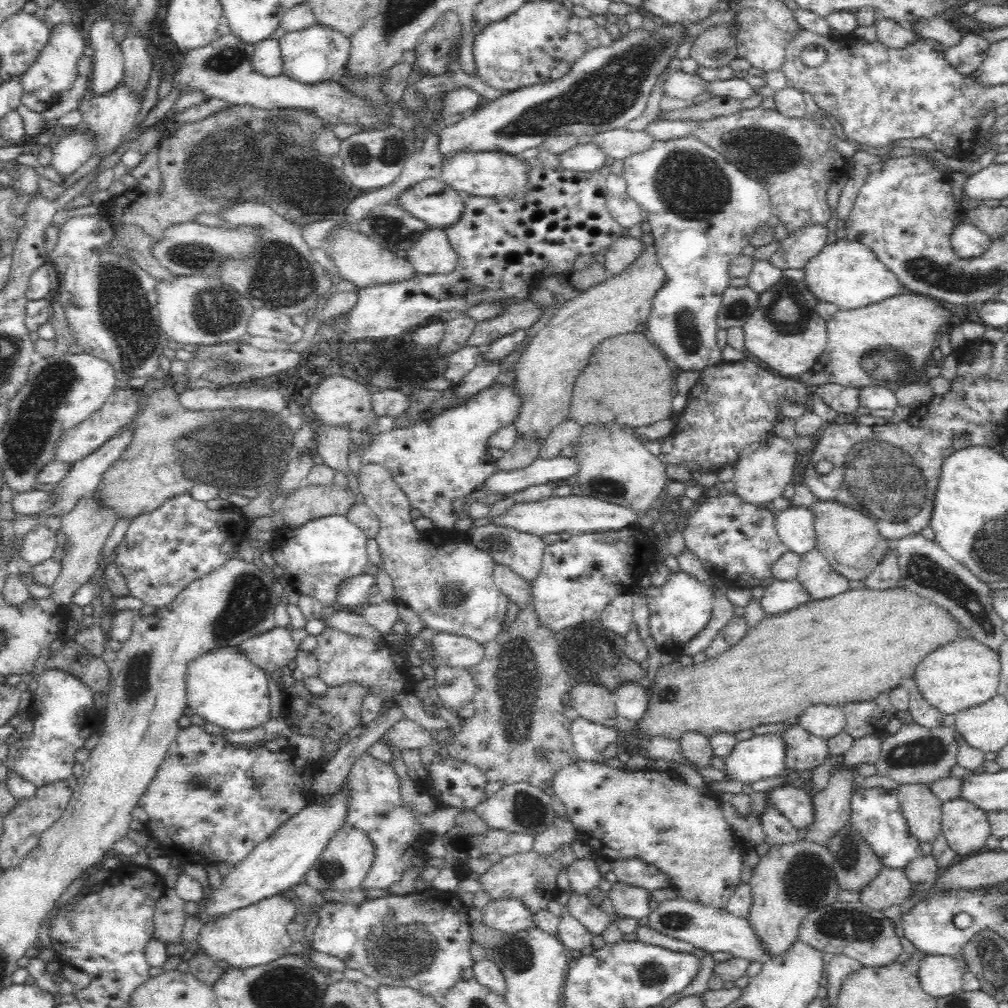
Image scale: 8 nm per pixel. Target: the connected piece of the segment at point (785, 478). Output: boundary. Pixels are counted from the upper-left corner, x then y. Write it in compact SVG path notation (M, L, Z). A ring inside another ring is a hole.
M772 436L767 442L748 444L740 450L733 466L732 481L736 486L735 494L748 504L770 507L772 501L782 496L784 487L793 480L794 464L796 464L796 452L785 438Z

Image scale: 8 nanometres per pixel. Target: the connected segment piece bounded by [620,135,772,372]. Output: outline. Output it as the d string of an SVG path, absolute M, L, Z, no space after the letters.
M694 135L684 136L684 138L674 138L672 140L653 141L646 150L634 152L634 154L630 154L630 156L624 158L623 170L620 172L620 175L622 175L626 181L628 195L630 195L630 198L632 198L642 210L641 216L643 217L643 221L648 222L652 227L651 233L654 237L656 259L666 274L666 283L656 291L652 299L651 313L647 318L646 330L644 330L646 339L654 344L660 352L665 354L672 365L678 366L678 368L681 368L683 371L699 370L700 372L704 367L720 363L723 359L721 348L719 348L717 342L719 326L716 325L716 318L718 318L720 304L722 304L722 294L724 290L728 288L731 279L729 274L730 262L734 258L741 256L741 250L749 244L752 234L771 218L770 198L767 191L758 181L748 178L748 175L744 174L744 171L738 170L738 167L728 162L725 156L722 156L722 154L716 152L716 150L698 140Z

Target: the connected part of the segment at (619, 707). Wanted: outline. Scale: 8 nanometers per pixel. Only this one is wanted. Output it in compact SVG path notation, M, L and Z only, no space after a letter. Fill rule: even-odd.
M628 682L613 691L616 713L630 722L640 721L646 713L650 694L639 683Z

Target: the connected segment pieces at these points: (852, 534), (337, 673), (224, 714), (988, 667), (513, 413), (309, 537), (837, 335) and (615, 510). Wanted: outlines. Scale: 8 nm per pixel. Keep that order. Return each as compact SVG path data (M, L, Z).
M818 501L810 506L814 513L816 546L836 572L848 580L864 580L882 557L892 549L893 543L877 529L876 519L861 509L834 501Z
M325 627L320 634L316 635L316 638L317 646L311 653L319 662L317 675L327 687L360 684L367 689L368 696L372 694L384 698L385 704L392 703L395 694L414 694L418 681L409 672L405 673L402 666L396 666L388 647L375 645L367 639L332 627Z
M222 646L188 662L186 694L188 708L207 723L239 732L252 730L271 720L268 678L265 670L252 664L237 647Z
M957 637L927 654L917 666L912 682L931 706L945 716L955 716L962 710L984 704L997 696L1000 678L1001 662L998 652L973 638Z
M493 383L464 404L446 409L428 420L409 427L395 426L384 432L377 431L359 456L361 464L380 464L387 468L406 493L411 508L418 508L421 516L430 518L436 529L455 531L458 515L452 510L452 502L474 492L496 471L494 458L488 453L488 437L503 426L513 428L521 404L513 384Z
M336 514L315 518L296 528L284 526L274 531L270 550L275 562L283 569L282 576L287 579L289 584L294 584L301 594L316 598L325 607L335 606L340 584L347 578L364 574L364 568L369 564L368 539L369 536L359 526L352 524L346 515Z
M906 294L885 298L864 308L839 309L827 325L827 348L808 372L799 374L806 386L824 383L842 386L890 387L916 383L932 361L932 351L938 342L938 330L948 323L950 312L937 299L920 294Z
M588 495L584 496L551 496L536 502L514 503L500 516L492 517L489 522L498 526L509 526L520 532L539 537L544 534L569 532L572 535L584 535L604 532L605 530L620 530L627 526L637 526L638 512L625 506L600 500Z

